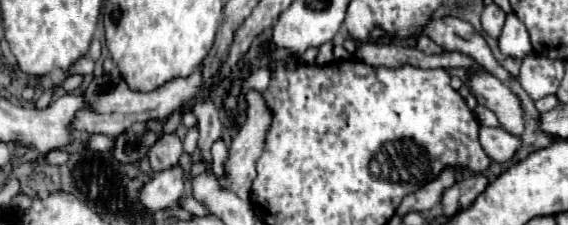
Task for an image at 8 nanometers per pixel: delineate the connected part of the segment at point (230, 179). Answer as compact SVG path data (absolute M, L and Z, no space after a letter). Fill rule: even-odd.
M251 90L247 94L247 120L243 124L243 128L235 134L231 148L229 148L229 160L227 160L227 176L221 178L221 184L229 190L243 190L245 192L245 200L249 200L249 190L251 190L251 182L255 178L255 162L259 160L261 152L263 152L263 144L265 144L265 136L267 130L271 126L273 120L273 112L269 110L269 106L265 104L265 98L261 92Z

